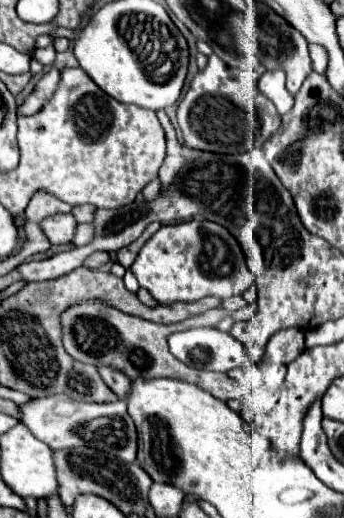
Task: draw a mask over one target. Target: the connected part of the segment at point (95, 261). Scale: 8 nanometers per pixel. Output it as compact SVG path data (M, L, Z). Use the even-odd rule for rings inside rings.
M96 251L96 253L92 253L92 255L84 261L84 267L88 267L88 269L98 269L98 267L104 267L108 261L110 261L110 253L106 253L106 251Z

